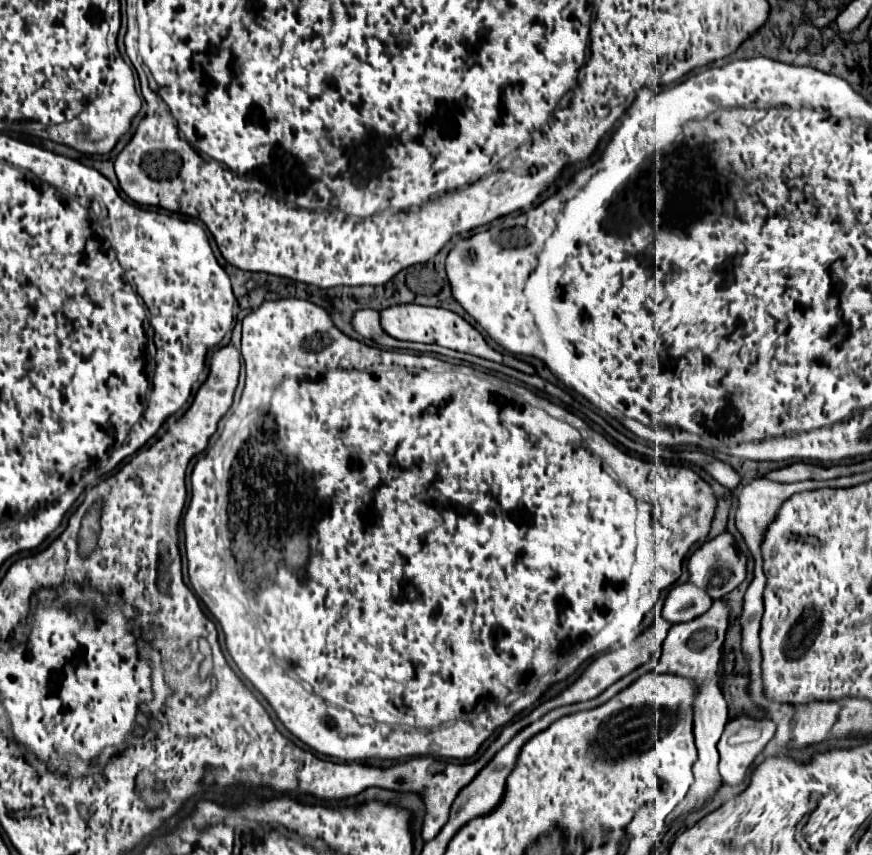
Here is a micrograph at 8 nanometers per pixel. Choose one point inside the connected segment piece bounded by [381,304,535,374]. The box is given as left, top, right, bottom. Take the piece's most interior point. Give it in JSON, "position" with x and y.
{"position":[412,322]}

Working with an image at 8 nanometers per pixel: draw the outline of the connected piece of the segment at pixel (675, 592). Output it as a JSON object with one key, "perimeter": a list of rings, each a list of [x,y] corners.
{"perimeter":[[[681,584],[675,586],[663,606],[663,618],[671,624],[675,622],[689,622],[691,618],[697,618],[701,614],[705,614],[711,608],[713,600],[703,594],[699,588],[695,588],[693,584]]]}

